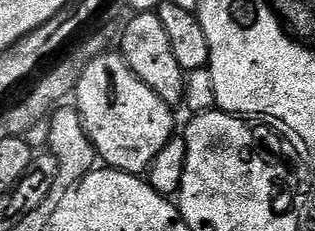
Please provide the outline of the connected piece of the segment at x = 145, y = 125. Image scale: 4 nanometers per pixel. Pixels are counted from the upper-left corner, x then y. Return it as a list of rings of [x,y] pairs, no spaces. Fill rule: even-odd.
[[[117,51],[103,52],[84,69],[78,80],[77,96],[76,109],[101,163],[120,172],[149,173],[157,155],[175,135],[171,105],[144,86]]]

